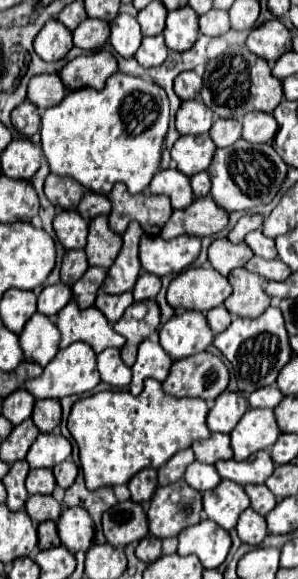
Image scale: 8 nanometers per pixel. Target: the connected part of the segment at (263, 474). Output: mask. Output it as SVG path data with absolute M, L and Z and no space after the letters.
M259 451L253 453L247 461L235 461L235 459L217 461L215 469L221 475L221 479L247 485L247 483L265 483L273 473L275 463L267 451Z

